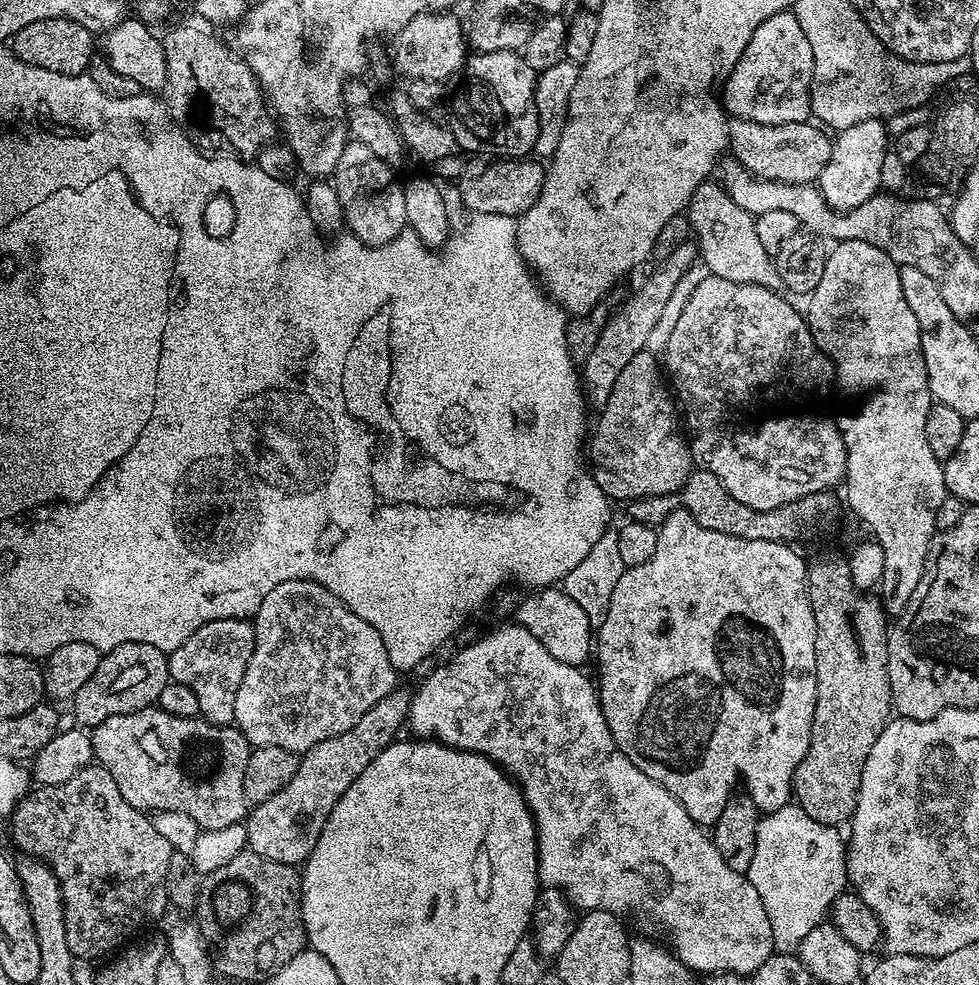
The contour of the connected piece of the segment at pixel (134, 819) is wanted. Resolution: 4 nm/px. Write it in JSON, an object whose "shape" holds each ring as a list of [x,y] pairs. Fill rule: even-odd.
{"shape":[[[91,762],[60,785],[40,786],[29,791],[12,812],[11,824],[12,840],[21,848],[19,851],[47,864],[57,876],[64,899],[66,942],[73,957],[107,957],[115,953],[133,939],[131,936],[139,928],[158,919],[164,908],[169,907],[166,866],[170,866],[172,846],[158,834],[145,813],[122,798],[122,790],[118,790],[118,782],[110,778],[110,770],[101,768],[99,764]]]}

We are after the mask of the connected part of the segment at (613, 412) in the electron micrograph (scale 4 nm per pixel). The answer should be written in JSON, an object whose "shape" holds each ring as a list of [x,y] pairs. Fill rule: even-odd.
{"shape":[[[645,350],[634,354],[634,358],[626,362],[626,370],[618,374],[618,382],[607,389],[604,402],[600,422],[596,426],[596,437],[592,440],[591,463],[598,486],[608,495],[609,501],[631,502],[645,500],[648,496],[672,496],[679,493],[694,471],[692,450],[682,431],[682,420],[673,393],[662,375],[662,364],[657,353],[655,356],[652,350]]]}

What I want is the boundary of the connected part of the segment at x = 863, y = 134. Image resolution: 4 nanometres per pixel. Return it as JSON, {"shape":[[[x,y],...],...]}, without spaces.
{"shape":[[[883,119],[863,120],[849,128],[839,129],[832,140],[830,158],[818,181],[820,193],[831,208],[857,208],[881,191],[882,158],[890,155],[890,137]]]}

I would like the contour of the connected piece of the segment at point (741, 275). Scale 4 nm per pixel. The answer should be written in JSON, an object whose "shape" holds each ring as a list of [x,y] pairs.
{"shape":[[[705,182],[694,190],[691,202],[688,203],[686,215],[692,223],[692,236],[698,245],[698,256],[709,273],[718,278],[730,278],[732,282],[743,284],[757,284],[763,288],[779,289],[781,287],[780,276],[776,273],[776,265],[773,257],[766,250],[762,250],[762,242],[758,239],[756,229],[756,217],[751,216],[738,202],[730,198],[730,194],[719,183]]]}

